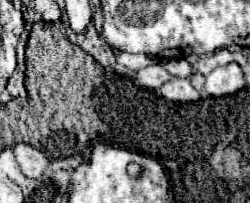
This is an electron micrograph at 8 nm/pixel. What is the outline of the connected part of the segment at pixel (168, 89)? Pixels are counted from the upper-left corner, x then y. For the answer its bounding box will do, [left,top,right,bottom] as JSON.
[158,78,201,104]

